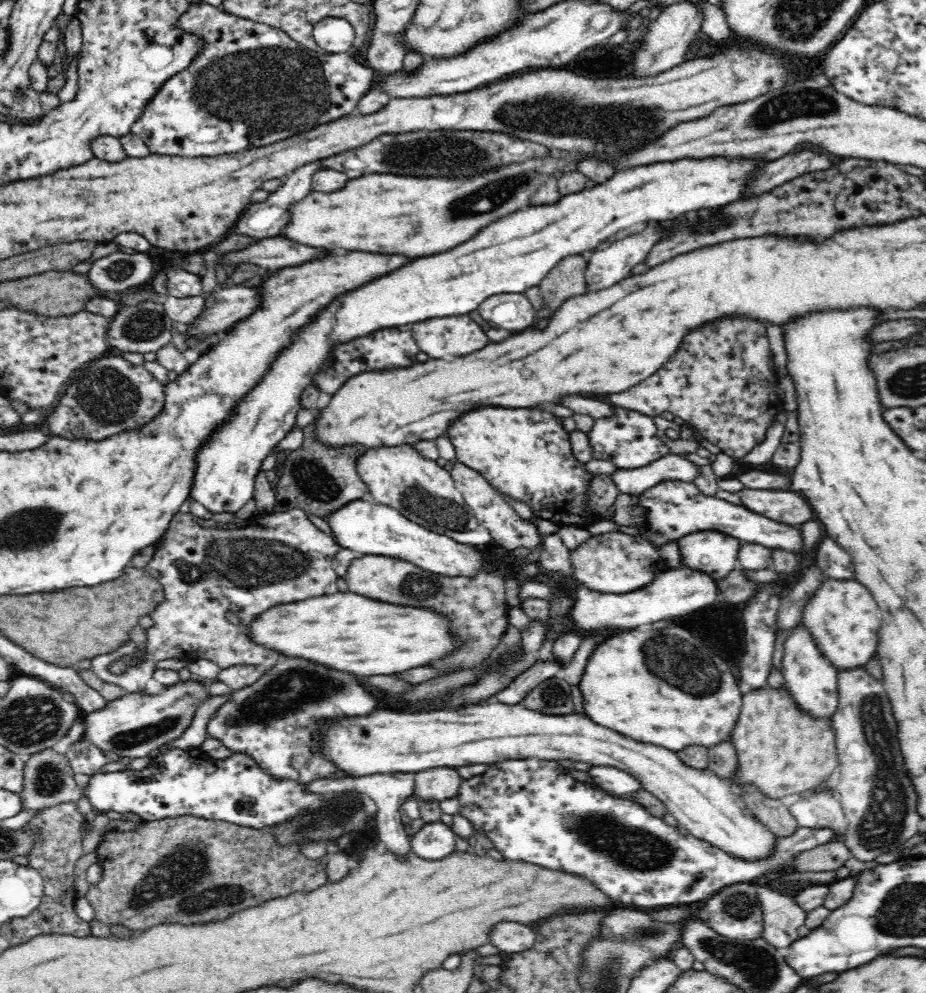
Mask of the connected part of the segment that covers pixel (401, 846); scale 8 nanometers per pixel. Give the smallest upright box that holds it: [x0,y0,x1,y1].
[308,772,415,855]

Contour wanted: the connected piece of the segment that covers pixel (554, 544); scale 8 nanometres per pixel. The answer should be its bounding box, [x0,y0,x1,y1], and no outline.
[540,534,572,575]

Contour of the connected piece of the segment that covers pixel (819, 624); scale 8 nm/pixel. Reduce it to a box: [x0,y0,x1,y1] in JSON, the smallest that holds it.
[802,578,882,669]

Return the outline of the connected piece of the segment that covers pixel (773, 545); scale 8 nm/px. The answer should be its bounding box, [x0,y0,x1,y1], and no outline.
[635,480,803,556]

